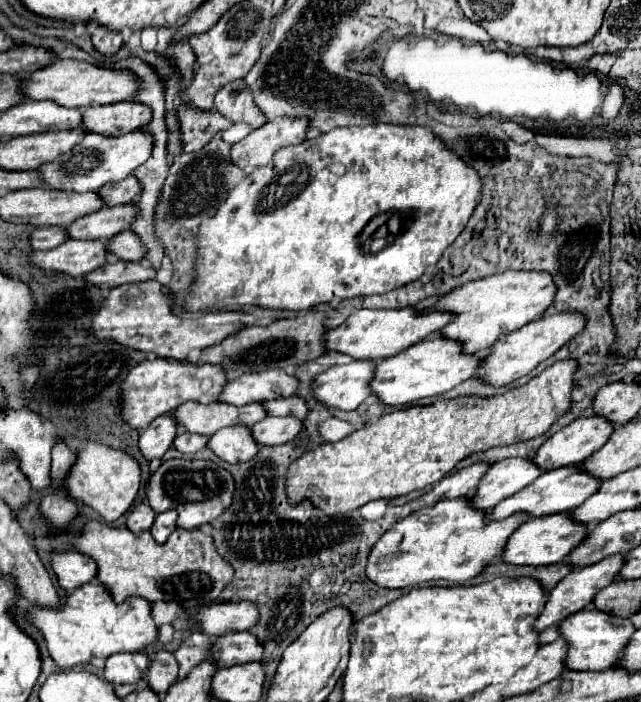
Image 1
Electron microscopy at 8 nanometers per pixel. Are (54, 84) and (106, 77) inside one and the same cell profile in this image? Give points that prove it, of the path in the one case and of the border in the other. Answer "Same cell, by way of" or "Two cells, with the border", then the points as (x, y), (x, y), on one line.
Same cell, by way of (80, 85)

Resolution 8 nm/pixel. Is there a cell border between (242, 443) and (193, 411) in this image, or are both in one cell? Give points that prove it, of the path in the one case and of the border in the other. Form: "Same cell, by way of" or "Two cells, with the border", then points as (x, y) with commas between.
Two cells, with the border (210, 437), (212, 437), (217, 431), (220, 431), (222, 428), (227, 428), (228, 426), (242, 425), (245, 427), (250, 427)

